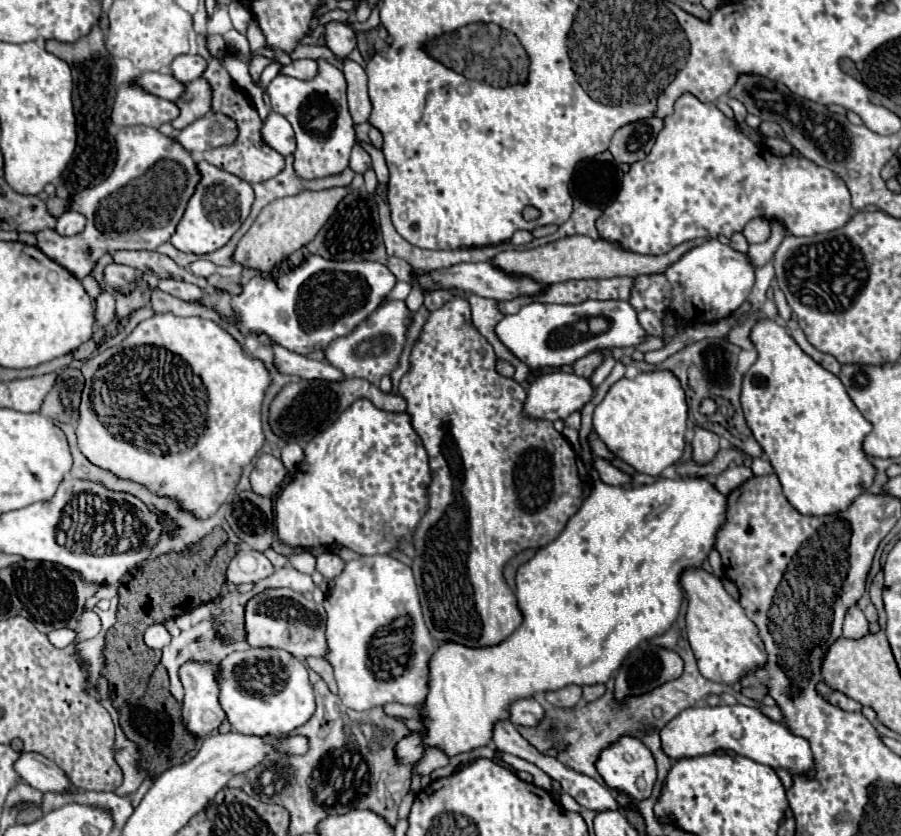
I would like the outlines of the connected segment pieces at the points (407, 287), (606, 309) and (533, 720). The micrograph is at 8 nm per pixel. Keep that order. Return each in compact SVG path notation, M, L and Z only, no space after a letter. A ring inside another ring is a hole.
M397 282L393 292L387 296L387 300L405 300L411 292L411 284L409 282Z
M585 300L579 304L529 302L517 314L505 316L497 324L497 336L531 370L545 366L569 366L595 350L629 348L647 340L647 332L637 322L637 310L623 300ZM597 316L607 320L607 328L603 332L593 332L589 328L591 318Z
M521 698L511 704L509 720L519 726L529 726L529 724L537 724L537 720L541 720L541 712L543 712L543 708L537 700Z

